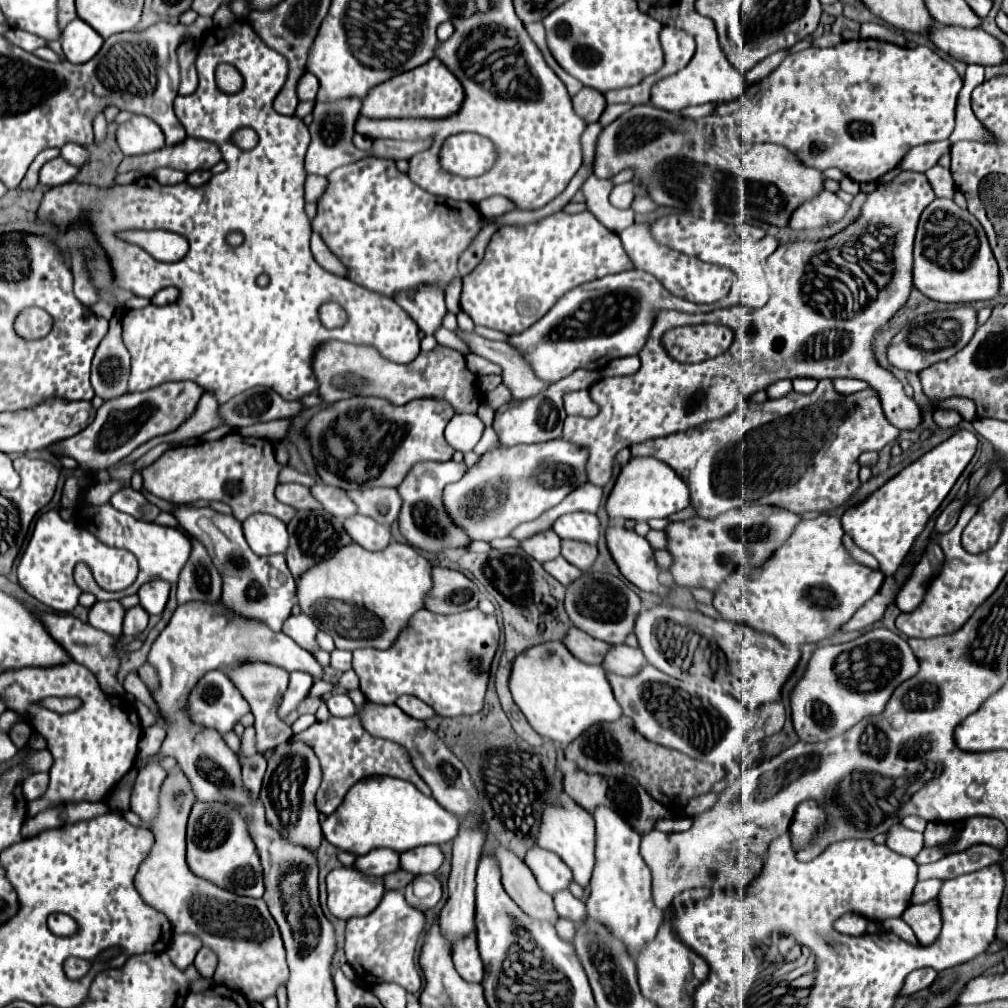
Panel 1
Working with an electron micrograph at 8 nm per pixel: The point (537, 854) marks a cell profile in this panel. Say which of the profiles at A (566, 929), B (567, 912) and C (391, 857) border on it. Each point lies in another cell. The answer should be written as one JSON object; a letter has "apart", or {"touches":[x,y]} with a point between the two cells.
{"A":"apart","B":{"touches":[561,891]},"C":"apart"}

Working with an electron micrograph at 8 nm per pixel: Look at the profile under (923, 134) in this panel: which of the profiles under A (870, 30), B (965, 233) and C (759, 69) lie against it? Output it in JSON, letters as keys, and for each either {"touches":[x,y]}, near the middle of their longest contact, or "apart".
{"A":{"touches":[883,40]},"B":"apart","C":{"touches":[771,71]}}

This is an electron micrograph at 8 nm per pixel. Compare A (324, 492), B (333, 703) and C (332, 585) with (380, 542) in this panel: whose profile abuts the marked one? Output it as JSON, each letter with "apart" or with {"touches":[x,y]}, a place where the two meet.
{"A":{"touches":[350,516]},"B":"apart","C":{"touches":[373,550]}}

